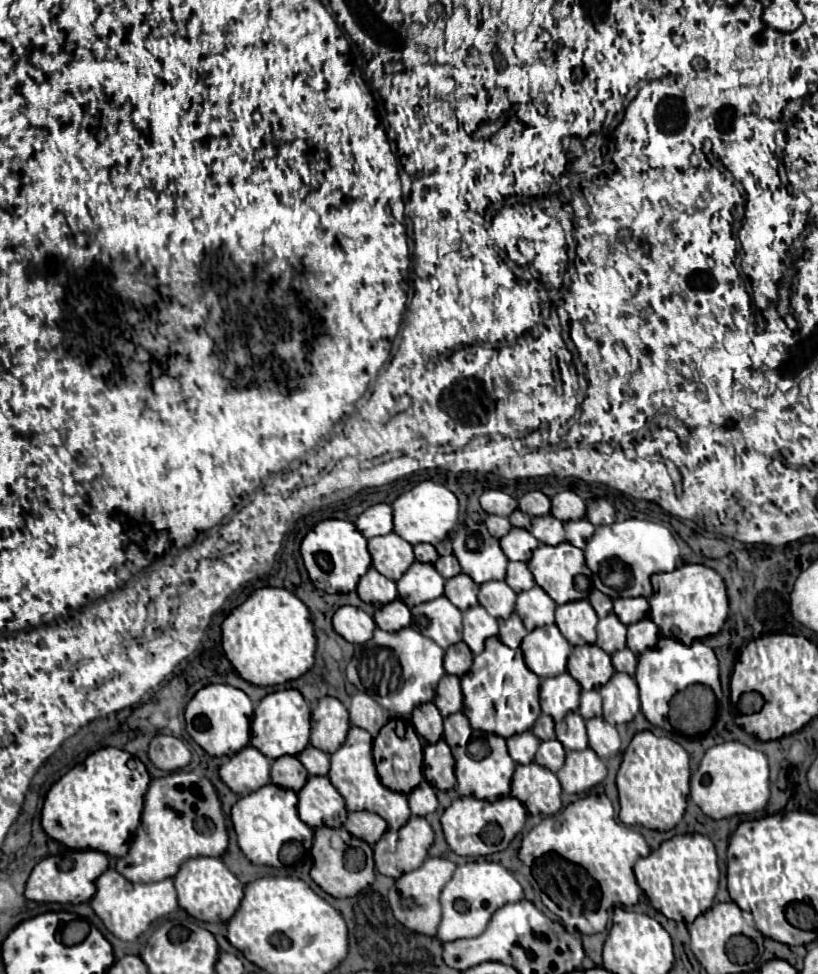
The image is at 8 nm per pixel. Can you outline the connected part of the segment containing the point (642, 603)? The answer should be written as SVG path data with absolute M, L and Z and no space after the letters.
M645 597L615 599L613 611L623 625L631 625L631 623L637 623L649 615L649 601Z

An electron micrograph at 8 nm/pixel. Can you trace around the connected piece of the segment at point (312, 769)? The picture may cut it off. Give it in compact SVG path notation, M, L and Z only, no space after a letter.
M309 745L305 751L299 753L299 761L311 775L327 775L329 771L329 755L313 745Z

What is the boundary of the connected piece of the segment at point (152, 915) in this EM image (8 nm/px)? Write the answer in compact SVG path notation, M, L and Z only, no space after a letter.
M111 867L97 879L97 893L91 899L91 907L115 937L123 941L135 941L155 919L177 909L177 893L173 879L163 879L157 883L131 883Z

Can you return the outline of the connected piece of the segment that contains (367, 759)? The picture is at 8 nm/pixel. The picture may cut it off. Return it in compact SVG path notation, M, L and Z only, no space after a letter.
M351 727L347 733L345 745L331 755L331 771L327 777L331 779L333 787L343 795L349 811L377 813L379 817L383 817L387 821L391 831L397 831L411 817L411 811L407 805L407 795L393 793L379 781L375 763L373 763L373 751L371 751L373 745L371 743L373 743L373 737L365 729Z

